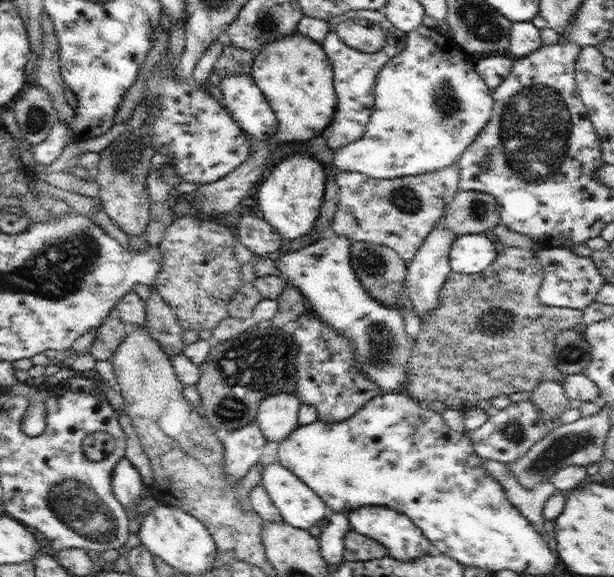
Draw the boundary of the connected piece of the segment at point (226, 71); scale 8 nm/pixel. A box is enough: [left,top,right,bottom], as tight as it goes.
[213,31,254,78]

